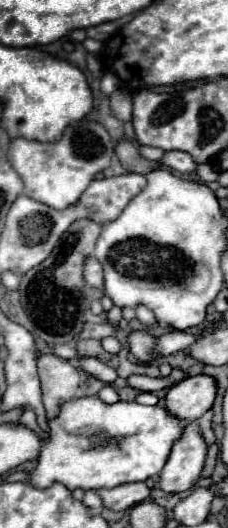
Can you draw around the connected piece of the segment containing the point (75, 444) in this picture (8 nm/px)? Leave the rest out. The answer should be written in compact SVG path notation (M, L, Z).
M85 396L65 402L61 414L49 420L49 428L51 434L39 454L35 472L31 472L31 484L49 488L53 482L61 482L69 490L99 490L157 476L173 442L181 438L185 422L161 406L143 406L139 402L105 404L95 396Z

